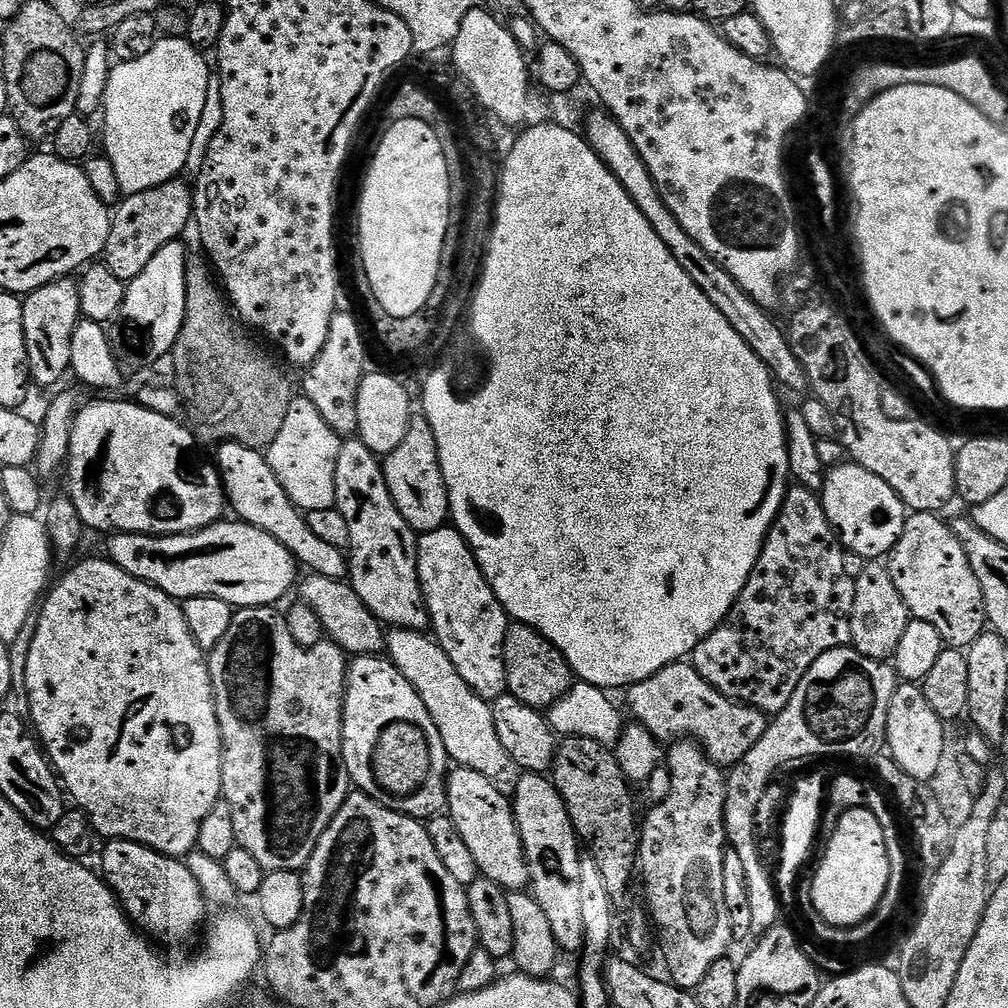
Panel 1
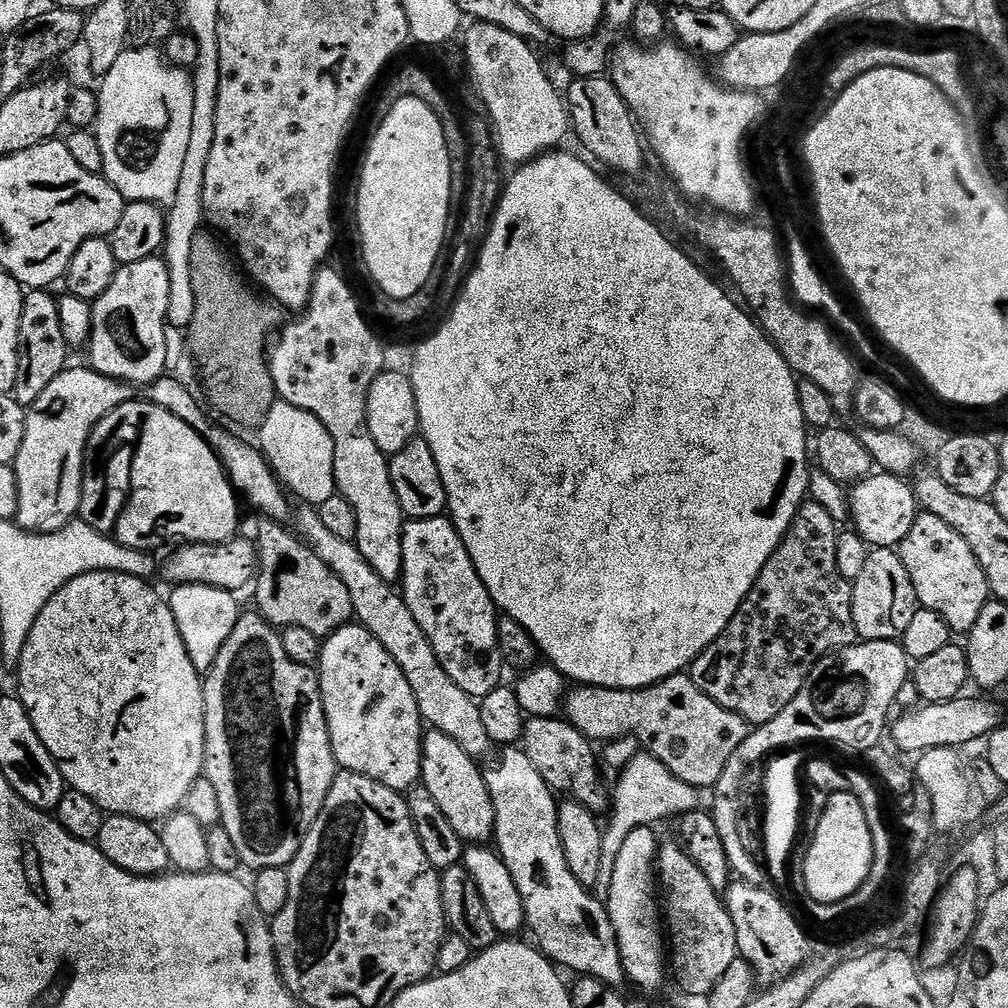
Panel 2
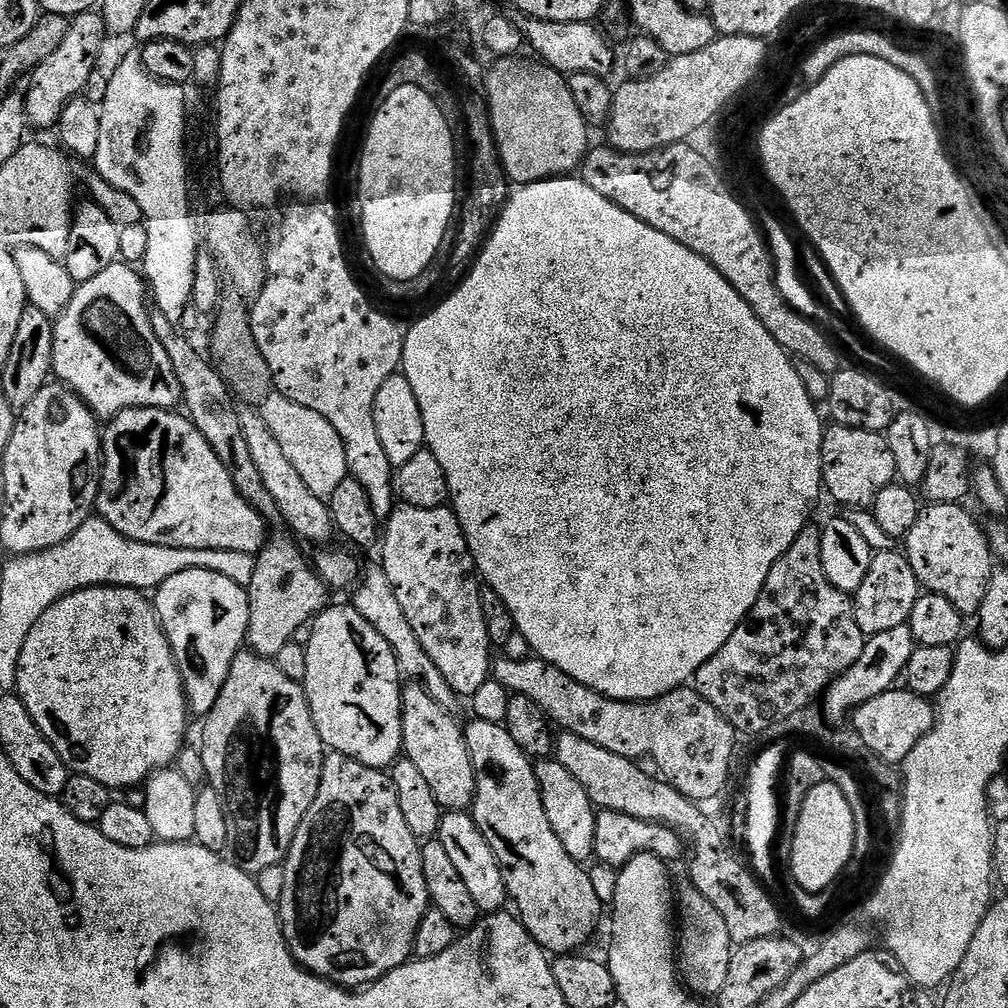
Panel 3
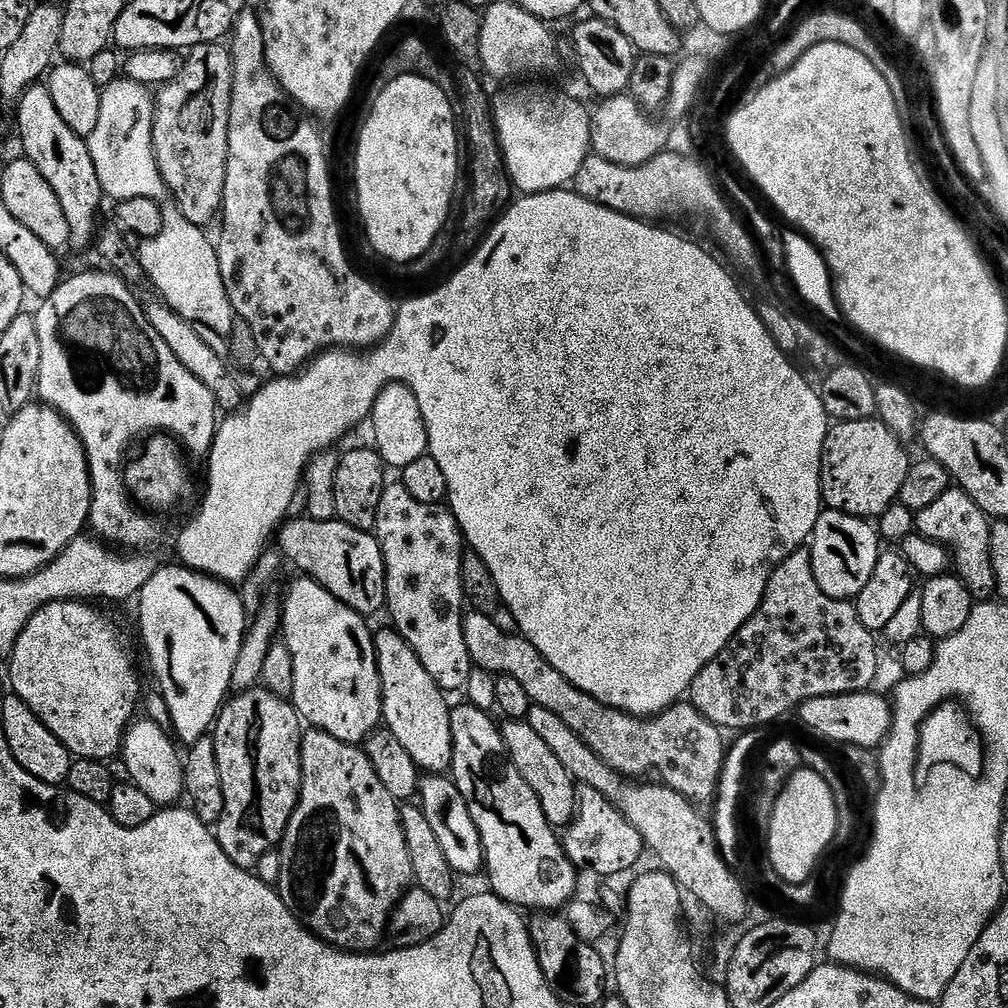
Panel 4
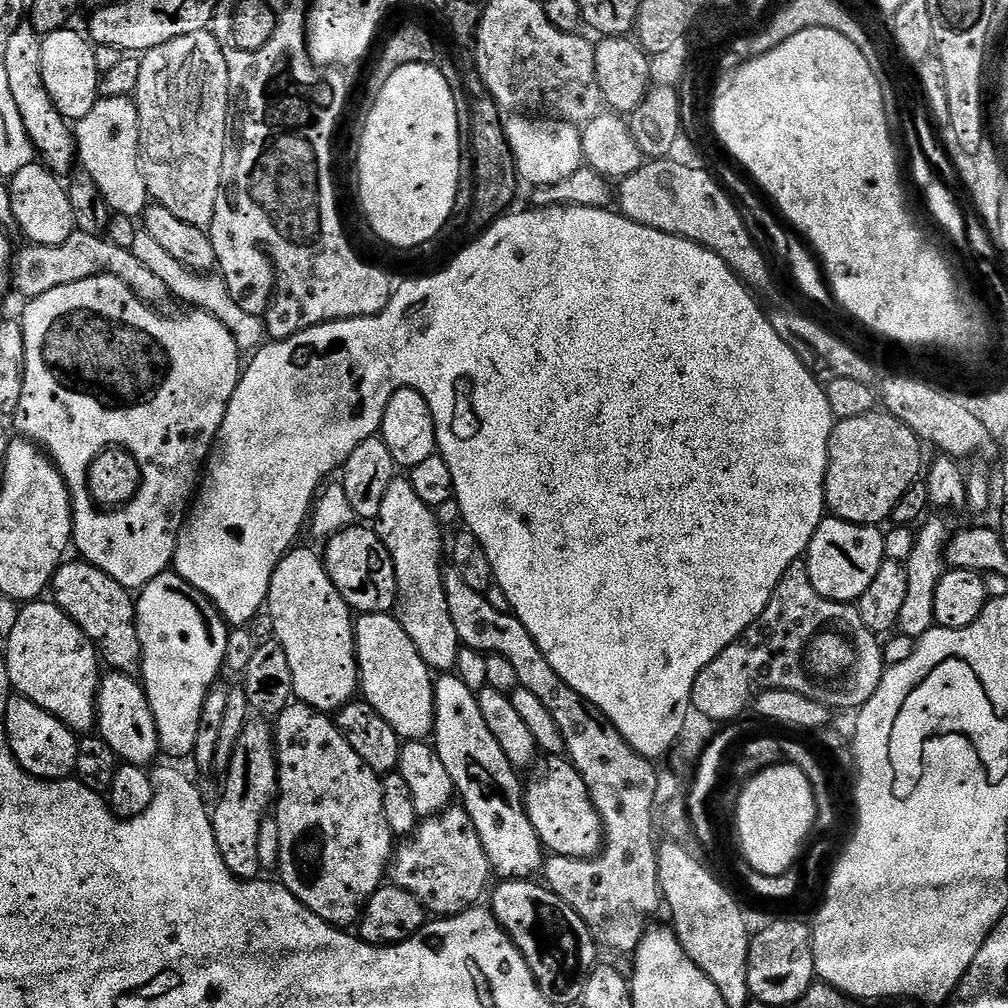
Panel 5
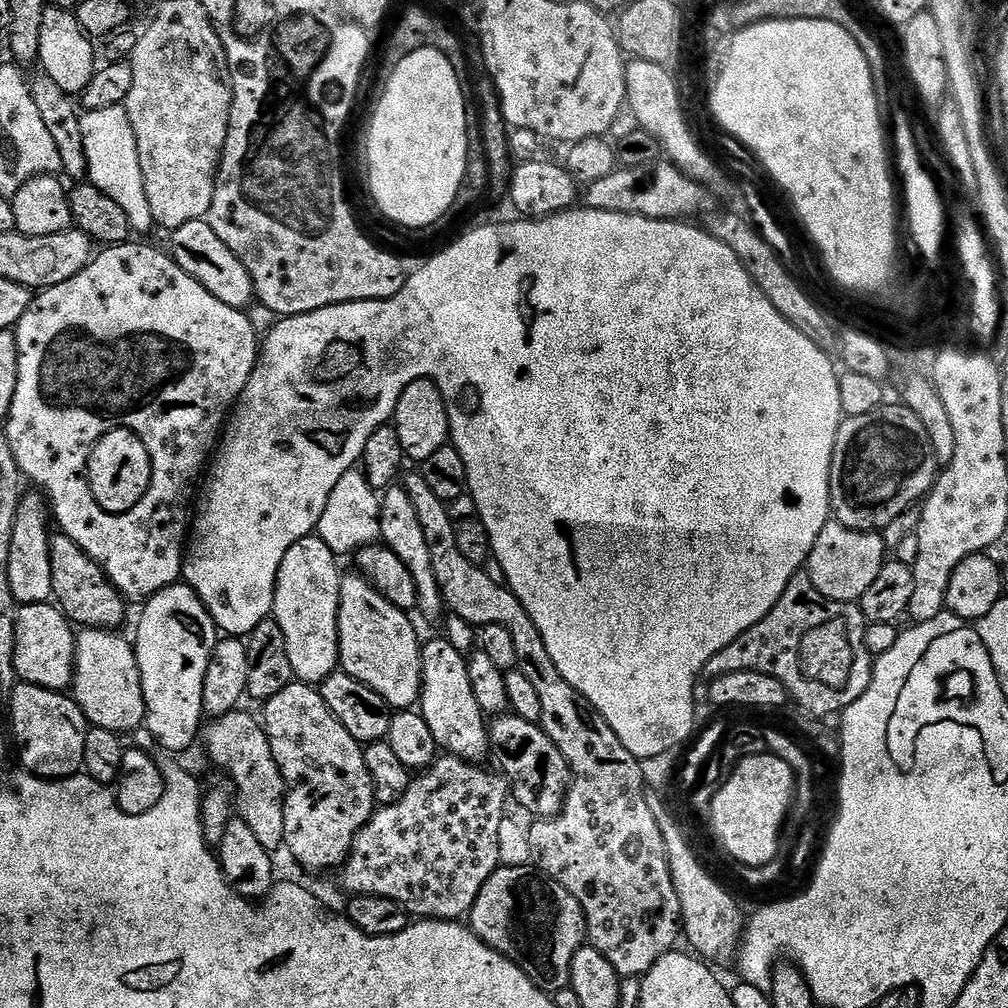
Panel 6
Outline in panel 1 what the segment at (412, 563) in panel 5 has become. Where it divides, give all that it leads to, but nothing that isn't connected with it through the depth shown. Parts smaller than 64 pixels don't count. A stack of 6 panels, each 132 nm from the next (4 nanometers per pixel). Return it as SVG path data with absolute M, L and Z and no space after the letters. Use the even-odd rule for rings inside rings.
M445 526L419 537L416 561L436 643L442 646L446 658L454 662L454 670L462 674L462 682L474 694L489 702L497 700L508 691L504 639L510 617L498 602L490 582L486 582L476 556L457 528Z

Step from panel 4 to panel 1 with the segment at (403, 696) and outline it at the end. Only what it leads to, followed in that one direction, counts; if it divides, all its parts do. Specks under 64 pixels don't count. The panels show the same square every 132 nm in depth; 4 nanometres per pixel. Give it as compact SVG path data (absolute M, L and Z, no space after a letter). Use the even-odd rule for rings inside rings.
M456 766L448 774L447 815L452 817L458 834L462 834L467 848L474 853L481 877L499 884L505 890L524 890L529 887L528 864L524 861L524 847L512 813L511 799L476 770Z

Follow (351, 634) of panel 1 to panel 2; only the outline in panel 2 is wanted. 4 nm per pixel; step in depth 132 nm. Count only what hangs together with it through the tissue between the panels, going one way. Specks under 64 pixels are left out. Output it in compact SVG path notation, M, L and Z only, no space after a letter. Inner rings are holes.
M267 518L259 521L261 524L256 528L254 543L258 557L258 571L254 577L254 589L256 588L256 604L261 616L269 624L283 630L290 626L302 626L302 630L310 630L310 634L327 638L337 632L343 624L351 624L354 620L354 602L350 600L350 594L346 586L318 554L304 543L303 539L295 531L284 529L285 525L279 520Z

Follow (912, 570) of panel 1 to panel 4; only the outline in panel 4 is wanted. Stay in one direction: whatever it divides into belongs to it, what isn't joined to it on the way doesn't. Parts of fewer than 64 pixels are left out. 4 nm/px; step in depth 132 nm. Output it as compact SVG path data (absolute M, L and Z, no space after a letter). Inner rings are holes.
M950 486L938 502L915 513L915 531L934 542L944 544L952 554L955 575L970 590L973 601L988 602L996 596L994 566L990 558L990 517L958 486Z

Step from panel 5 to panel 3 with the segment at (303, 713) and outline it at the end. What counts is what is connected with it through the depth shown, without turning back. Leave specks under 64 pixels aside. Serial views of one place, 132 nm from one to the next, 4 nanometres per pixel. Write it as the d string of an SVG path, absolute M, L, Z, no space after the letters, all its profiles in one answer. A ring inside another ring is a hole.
M329 751L320 771L314 806L306 810L284 861L286 887L278 905L280 929L301 968L339 988L359 990L380 980L414 956L414 938L430 907L422 870L421 841L406 826L389 773L362 766L346 754Z

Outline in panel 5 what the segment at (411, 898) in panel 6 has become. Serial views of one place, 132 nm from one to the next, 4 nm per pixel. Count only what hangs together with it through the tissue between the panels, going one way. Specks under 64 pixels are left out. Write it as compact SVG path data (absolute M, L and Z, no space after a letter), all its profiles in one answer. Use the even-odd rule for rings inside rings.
M453 806L447 808L438 816L421 819L415 832L401 844L404 845L401 848L399 845L392 857L390 865L391 883L398 885L402 890L410 890L410 894L414 894L414 898L418 898L418 902L422 902L422 906L433 917L456 916L459 912L465 912L468 908L477 907L483 901L480 900L483 896L485 899L490 888L488 879L493 879L494 876L492 864L488 860L482 838L478 834L470 814L463 806Z

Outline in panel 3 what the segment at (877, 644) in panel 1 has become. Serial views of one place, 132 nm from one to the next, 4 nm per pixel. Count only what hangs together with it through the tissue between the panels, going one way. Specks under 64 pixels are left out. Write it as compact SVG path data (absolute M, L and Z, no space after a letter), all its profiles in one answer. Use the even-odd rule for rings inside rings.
M903 551L875 553L870 570L866 570L866 578L862 578L862 586L858 586L852 601L854 618L858 618L858 630L862 630L865 637L871 638L886 634L886 630L894 630L894 626L907 624L910 610L914 610L914 602L918 602L921 595L918 578Z

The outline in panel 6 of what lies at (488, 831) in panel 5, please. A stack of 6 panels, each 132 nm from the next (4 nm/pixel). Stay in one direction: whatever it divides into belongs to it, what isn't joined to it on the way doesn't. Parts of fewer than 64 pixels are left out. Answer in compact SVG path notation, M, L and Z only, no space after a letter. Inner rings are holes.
M437 638L437 640L430 641L429 644L427 641L421 647L420 657L422 658L422 686L420 687L418 711L426 718L426 726L430 726L430 734L434 734L437 749L443 750L447 755L457 756L459 760L483 761L483 756L487 757L490 752L489 721L474 698L474 689L470 686L470 674L465 653L454 650L454 646L450 646L448 640Z

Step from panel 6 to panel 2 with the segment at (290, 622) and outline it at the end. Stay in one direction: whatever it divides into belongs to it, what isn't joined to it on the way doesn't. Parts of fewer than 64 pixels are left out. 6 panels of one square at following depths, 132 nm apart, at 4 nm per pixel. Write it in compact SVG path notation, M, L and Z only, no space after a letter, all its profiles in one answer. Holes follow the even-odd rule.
M359 622L343 624L320 645L318 675L337 765L343 771L374 778L374 782L382 782L382 786L390 786L390 790L401 794L417 787L422 780L420 767L424 757L426 725L420 719L418 702L414 698L414 690L410 690L410 682L406 682L406 674L402 674L398 662L386 654L386 646L382 646L382 642L378 642L378 638L374 638L374 634Z

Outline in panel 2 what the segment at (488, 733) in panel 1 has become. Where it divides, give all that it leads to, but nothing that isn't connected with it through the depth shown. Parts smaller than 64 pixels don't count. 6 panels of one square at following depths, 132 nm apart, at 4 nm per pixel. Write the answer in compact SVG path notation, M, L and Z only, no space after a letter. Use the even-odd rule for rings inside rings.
M300 506L297 512L295 509L294 520L295 516L294 528L304 543L314 550L314 554L318 554L318 558L322 558L322 562L326 562L326 566L330 566L330 570L334 570L334 574L338 574L338 578L342 578L350 600L354 602L355 619L366 630L370 630L370 634L374 634L382 646L386 646L386 654L390 654L390 658L398 662L402 674L406 674L406 682L410 682L410 690L414 690L420 719L425 725L454 738L454 742L458 742L458 746L462 746L462 750L466 750L466 754L473 758L481 758L488 751L493 751L494 745L490 734L486 734L479 703L466 694L466 690L454 686L450 674L442 670L434 654L434 646L430 646L426 634L422 634L422 626L414 622L414 614L410 614L403 595L397 589L395 592L392 589L395 587L389 581L374 574L374 566L362 558L362 550L358 550L355 540L338 538L338 534L332 533L322 523L315 507Z

